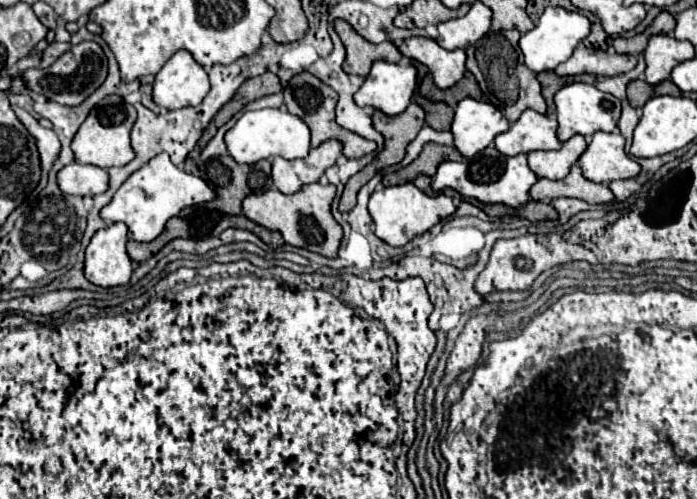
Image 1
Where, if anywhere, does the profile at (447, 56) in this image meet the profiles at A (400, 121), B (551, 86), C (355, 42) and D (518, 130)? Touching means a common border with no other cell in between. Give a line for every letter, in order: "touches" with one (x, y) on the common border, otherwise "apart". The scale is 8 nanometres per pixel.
A: apart
B: apart
C: touches (400, 53)
D: apart

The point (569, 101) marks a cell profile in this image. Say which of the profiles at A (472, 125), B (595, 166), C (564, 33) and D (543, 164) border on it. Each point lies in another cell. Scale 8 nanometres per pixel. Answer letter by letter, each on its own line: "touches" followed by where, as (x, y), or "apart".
A: apart
B: touches (602, 130)
C: apart
D: touches (576, 134)

